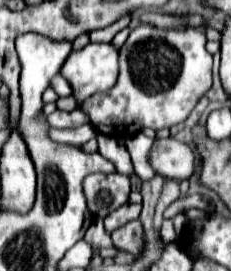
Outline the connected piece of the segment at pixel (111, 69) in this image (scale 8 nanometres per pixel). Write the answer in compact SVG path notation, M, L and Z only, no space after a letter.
M89 42L83 50L69 54L61 74L69 80L79 102L97 92L107 92L119 76L119 50L113 44Z

